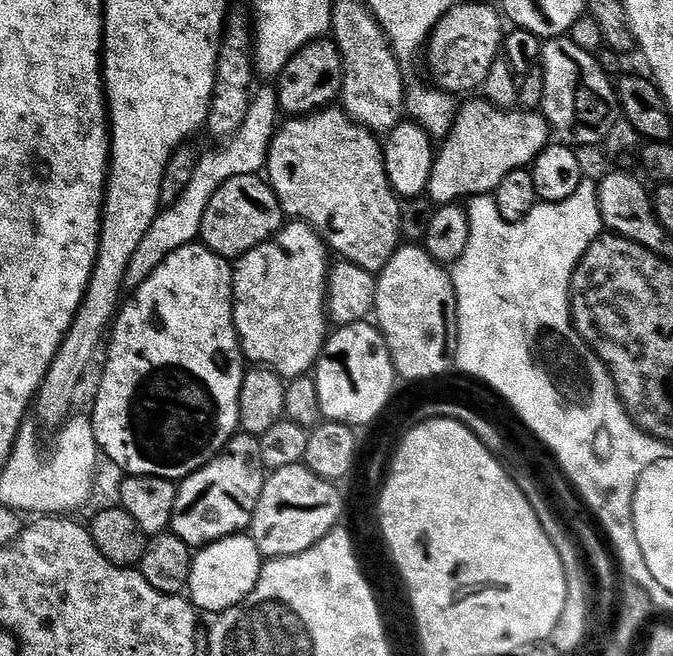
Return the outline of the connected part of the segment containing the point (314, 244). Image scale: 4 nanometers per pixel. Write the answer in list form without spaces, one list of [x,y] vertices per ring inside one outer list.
[[[288,222],[285,223],[275,235],[272,235],[268,240],[264,240],[261,244],[249,249],[248,252],[244,253],[243,256],[235,261],[236,269],[234,269],[233,272],[231,269],[230,272],[230,315],[234,325],[234,336],[238,341],[238,348],[241,348],[241,350],[244,351],[246,359],[253,360],[251,362],[253,365],[271,368],[272,371],[281,378],[300,376],[304,371],[305,375],[305,373],[315,365],[316,358],[320,354],[322,337],[325,335],[324,324],[326,325],[325,317],[322,315],[322,285],[326,280],[324,252],[326,253],[325,245],[322,243],[320,237],[317,236],[307,224],[303,222]]]

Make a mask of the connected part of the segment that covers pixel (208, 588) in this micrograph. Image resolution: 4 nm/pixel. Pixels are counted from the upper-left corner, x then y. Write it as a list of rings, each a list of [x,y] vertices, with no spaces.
[[[229,534],[211,541],[191,557],[186,568],[186,596],[197,609],[219,614],[226,608],[239,604],[251,592],[260,577],[262,557],[251,535]]]

